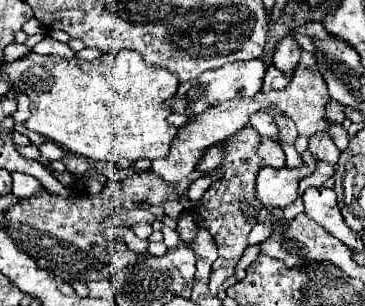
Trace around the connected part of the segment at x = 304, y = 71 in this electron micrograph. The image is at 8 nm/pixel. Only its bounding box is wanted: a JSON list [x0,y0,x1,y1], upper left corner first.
[268,51,330,137]

